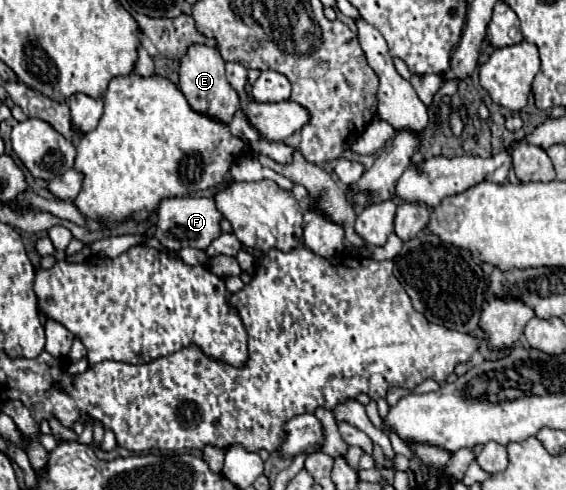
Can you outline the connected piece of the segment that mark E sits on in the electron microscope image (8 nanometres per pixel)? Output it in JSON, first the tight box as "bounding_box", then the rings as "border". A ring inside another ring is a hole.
{"bounding_box":[179,45,239,123],"border":[[[189,45],[185,55],[179,59],[179,89],[187,97],[189,105],[205,115],[211,115],[219,121],[229,123],[235,111],[239,109],[239,95],[235,89],[231,89],[227,77],[225,77],[225,61],[217,47],[209,45]]]}

